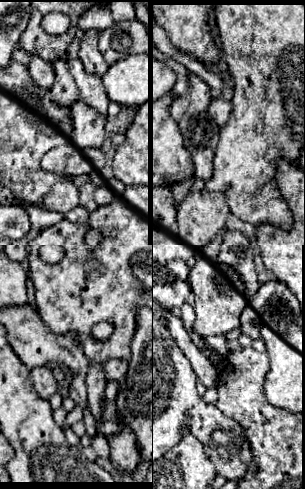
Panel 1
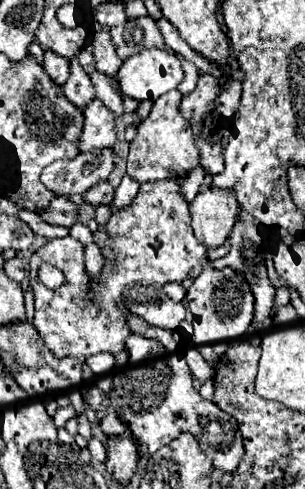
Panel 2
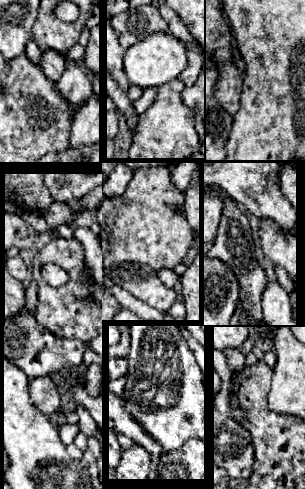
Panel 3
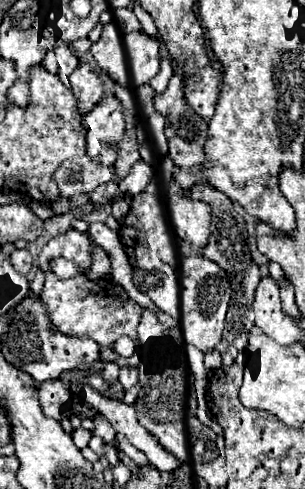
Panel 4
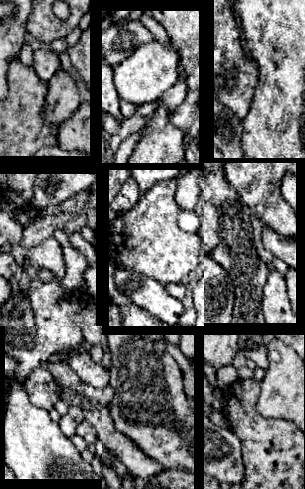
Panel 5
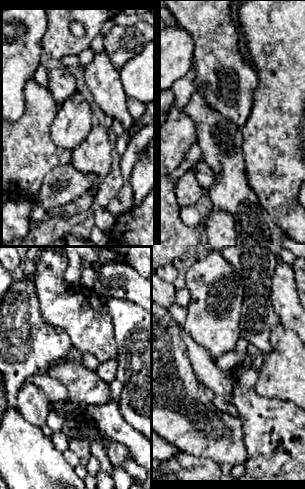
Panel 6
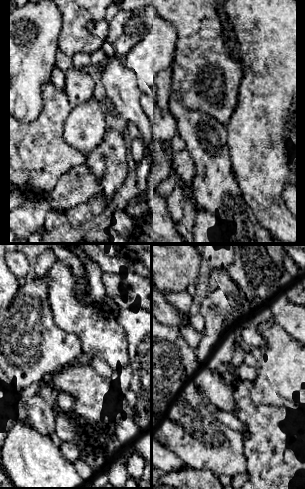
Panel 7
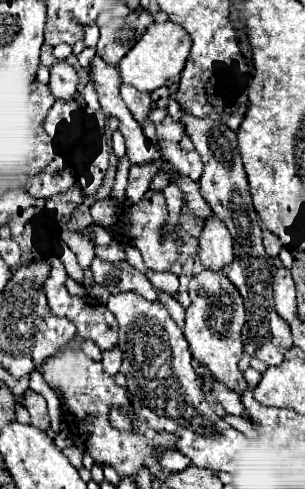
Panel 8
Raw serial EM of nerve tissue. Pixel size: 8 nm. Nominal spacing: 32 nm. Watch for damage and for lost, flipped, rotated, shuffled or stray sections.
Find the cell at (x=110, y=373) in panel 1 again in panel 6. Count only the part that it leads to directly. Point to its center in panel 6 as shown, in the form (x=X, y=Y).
(x=107, y=370)

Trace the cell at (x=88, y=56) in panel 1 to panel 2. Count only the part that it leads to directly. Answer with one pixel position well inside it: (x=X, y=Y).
(x=105, y=59)

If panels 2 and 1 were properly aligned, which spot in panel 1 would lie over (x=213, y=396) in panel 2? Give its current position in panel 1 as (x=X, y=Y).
(x=219, y=401)

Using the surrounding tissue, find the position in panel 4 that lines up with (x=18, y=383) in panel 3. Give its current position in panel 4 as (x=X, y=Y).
(x=28, y=387)

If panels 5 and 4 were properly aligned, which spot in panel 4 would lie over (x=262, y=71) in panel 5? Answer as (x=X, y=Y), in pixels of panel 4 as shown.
(x=230, y=74)

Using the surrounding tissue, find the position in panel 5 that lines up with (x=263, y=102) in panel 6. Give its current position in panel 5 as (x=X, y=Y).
(x=266, y=97)

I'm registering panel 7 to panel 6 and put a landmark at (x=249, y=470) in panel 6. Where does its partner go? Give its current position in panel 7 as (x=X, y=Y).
(x=248, y=481)

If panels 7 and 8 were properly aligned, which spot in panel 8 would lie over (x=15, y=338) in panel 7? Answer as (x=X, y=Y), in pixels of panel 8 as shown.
(x=9, y=328)

